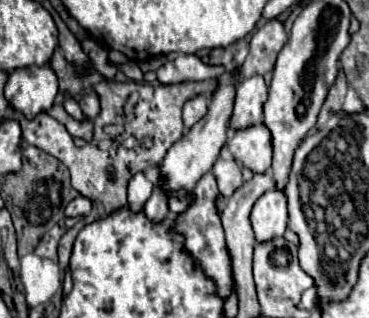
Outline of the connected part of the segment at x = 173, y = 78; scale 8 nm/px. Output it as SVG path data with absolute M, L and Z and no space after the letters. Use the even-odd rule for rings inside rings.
M178 55L174 61L162 65L156 73L162 85L176 85L186 81L218 79L226 69L222 65L204 65L194 55Z

